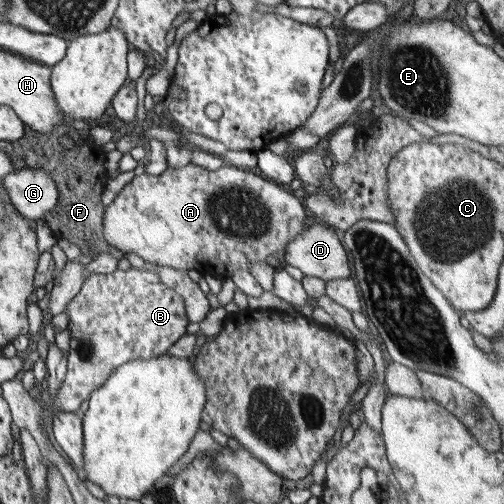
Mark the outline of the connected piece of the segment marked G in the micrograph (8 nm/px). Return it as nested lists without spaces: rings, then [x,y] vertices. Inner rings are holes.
[[[20,170],[3,178],[13,205],[33,221],[45,216],[58,204],[58,186],[44,170]]]

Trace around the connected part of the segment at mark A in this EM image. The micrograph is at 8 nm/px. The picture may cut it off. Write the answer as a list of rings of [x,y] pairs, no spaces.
[[[192,163],[178,169],[166,169],[164,173],[156,176],[148,175],[146,172],[141,176],[135,176],[134,179],[118,193],[116,199],[105,207],[103,236],[108,244],[115,246],[123,253],[128,253],[129,256],[137,254],[140,258],[143,258],[145,262],[152,262],[152,264],[159,266],[170,266],[184,271],[197,270],[203,276],[215,275],[219,278],[224,276],[232,277],[233,272],[237,270],[249,270],[251,261],[265,263],[266,258],[268,258],[270,254],[272,254],[274,258],[277,258],[280,264],[283,265],[288,243],[291,242],[291,240],[295,240],[299,234],[305,232],[307,226],[309,226],[306,210],[300,201],[301,198],[298,198],[296,194],[288,192],[281,184],[277,184],[268,179],[264,180],[262,175],[254,174],[252,171],[244,170],[234,165],[223,165],[219,170],[211,172],[202,166]]]

